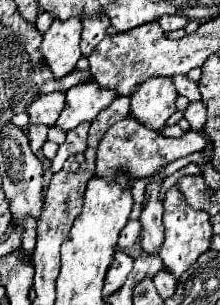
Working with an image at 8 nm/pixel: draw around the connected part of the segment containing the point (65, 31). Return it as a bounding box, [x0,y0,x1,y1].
[40,17,82,79]

